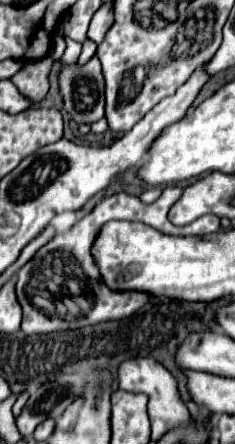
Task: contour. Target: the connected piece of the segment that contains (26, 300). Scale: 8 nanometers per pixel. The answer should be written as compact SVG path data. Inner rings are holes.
M165 186L163 194L153 202L145 204L139 196L119 192L107 196L99 202L89 214L85 214L71 230L63 234L55 234L51 242L37 250L37 254L19 270L17 274L17 298L23 308L21 330L25 334L51 334L57 330L77 330L109 320L121 320L133 316L145 302L149 302L149 294L139 290L109 290L105 286L97 264L91 254L91 246L109 220L135 220L153 226L159 232L171 236L205 236L219 230L217 216L203 216L203 220L195 220L183 228L173 226L167 220L169 208L181 198L181 186Z

